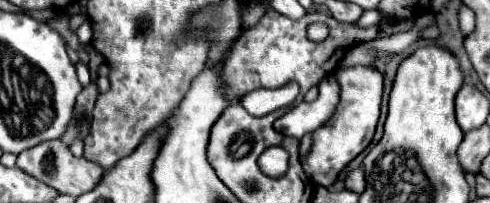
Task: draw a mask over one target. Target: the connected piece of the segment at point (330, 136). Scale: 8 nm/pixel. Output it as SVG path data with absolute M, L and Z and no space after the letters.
M366 65L338 67L334 71L334 77L344 77L344 91L340 93L340 103L332 119L324 125L324 131L312 133L310 153L302 157L304 173L308 173L308 177L322 187L332 185L336 175L372 141L380 117L380 101L384 87L384 75L376 67Z

